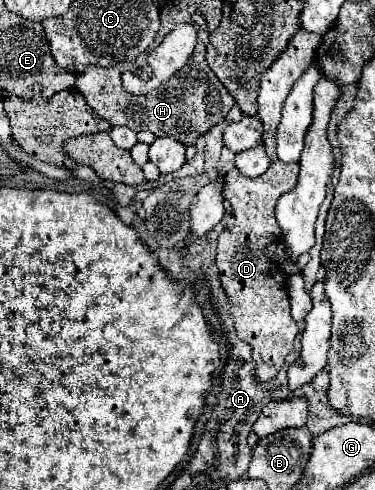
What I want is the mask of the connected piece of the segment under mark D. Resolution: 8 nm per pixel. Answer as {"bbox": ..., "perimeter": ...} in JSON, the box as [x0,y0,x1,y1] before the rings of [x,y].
{"bbox":[216,161,299,383],"perimeter":[[[274,161],[268,173],[248,179],[238,169],[226,173],[226,201],[234,209],[234,225],[228,225],[218,235],[218,255],[216,265],[220,269],[220,283],[228,295],[230,315],[234,319],[234,329],[238,339],[252,347],[254,357],[254,377],[266,383],[278,375],[284,365],[286,355],[292,351],[298,327],[290,317],[290,305],[286,297],[286,273],[280,271],[276,263],[270,263],[262,249],[270,243],[280,243],[280,229],[274,217],[274,205],[282,193],[294,189],[299,175],[299,165],[286,165]]]}

